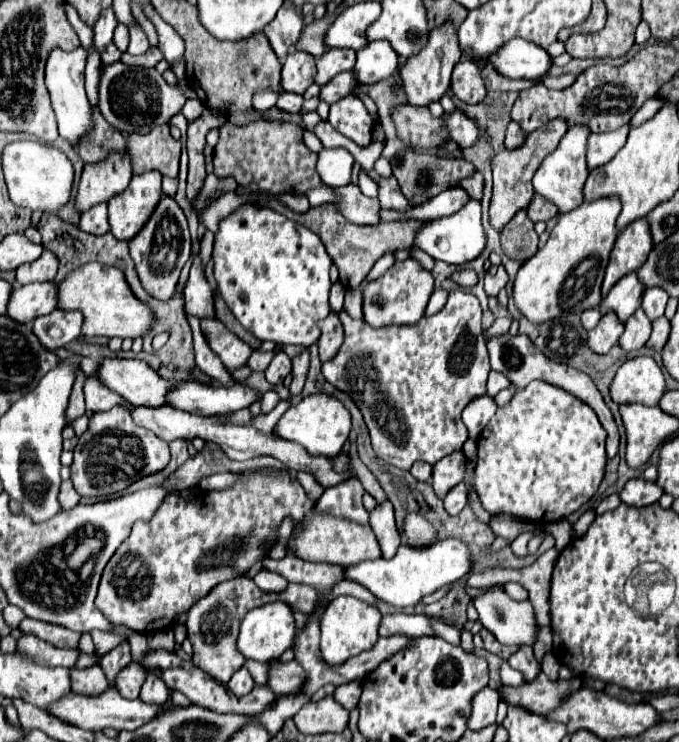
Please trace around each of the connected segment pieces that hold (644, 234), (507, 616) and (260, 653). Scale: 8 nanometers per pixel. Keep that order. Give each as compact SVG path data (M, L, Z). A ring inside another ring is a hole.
M645 219L627 225L627 229L619 233L611 249L609 265L605 269L605 279L601 285L601 297L605 297L623 275L627 275L629 271L637 271L643 265L643 261L647 261L651 247L653 241Z
M503 589L475 597L475 609L485 629L505 645L533 645L535 615L529 601L513 601Z
M273 601L273 603L267 603L267 605L255 607L245 615L245 621L241 623L237 647L243 653L243 657L267 663L271 659L281 657L281 653L293 645L295 627L297 625L295 625L291 605L287 605L285 601Z

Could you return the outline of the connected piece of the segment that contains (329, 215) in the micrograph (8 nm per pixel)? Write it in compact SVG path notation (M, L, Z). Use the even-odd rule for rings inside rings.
M249 195L249 201L259 201L263 205L271 205L275 211L283 213L285 217L313 229L313 233L317 233L321 237L321 241L327 245L329 257L333 259L333 263L339 269L339 281L343 283L343 287L347 289L355 289L365 275L369 273L369 269L373 267L373 263L385 255L387 251L395 251L395 249L409 249L415 241L415 235L419 233L419 229L423 227L423 221L417 219L405 219L405 221L391 221L391 223L381 223L381 225L355 225L351 221L347 221L335 205L319 205L319 207L311 207L305 213L295 213L289 207L285 207L283 203L275 201L275 199L259 199L255 195Z

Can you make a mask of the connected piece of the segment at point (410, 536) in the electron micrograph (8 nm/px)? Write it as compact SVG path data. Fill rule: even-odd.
M409 513L405 521L405 543L423 547L433 541L435 541L435 529L431 529L431 525L427 525L427 521L423 521L423 517L419 517L417 513Z

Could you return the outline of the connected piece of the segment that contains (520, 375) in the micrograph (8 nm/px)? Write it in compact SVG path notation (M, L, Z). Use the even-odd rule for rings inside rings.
M505 333L505 335L501 335L501 337L493 337L493 339L487 341L487 349L489 349L489 355L491 355L491 369L503 373L503 375L511 381L511 387L513 387L515 391L521 391L521 389L525 389L531 381L539 379L539 381L547 381L547 383L551 383L551 385L555 385L555 387L559 387L559 389L563 389L563 391L567 391L567 393L571 393L571 395L575 395L577 399L585 401L585 403L597 413L601 425L605 427L605 431L607 431L607 435L609 435L609 437L607 437L607 457L615 457L617 447L619 447L617 425L615 425L613 415L611 415L609 407L605 405L605 401L603 401L599 389L595 387L595 383L591 381L591 377L589 377L587 373L583 373L583 371L579 371L579 369L573 369L573 367L569 367L569 365L563 365L563 363L557 363L557 361L545 357L545 355L531 343L531 339L529 339L527 335L509 335L509 333Z

